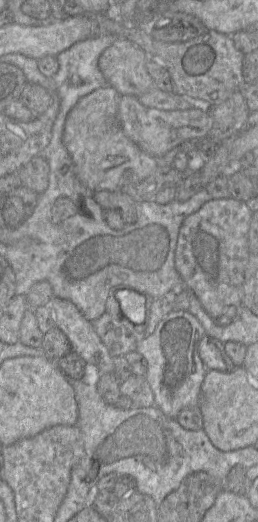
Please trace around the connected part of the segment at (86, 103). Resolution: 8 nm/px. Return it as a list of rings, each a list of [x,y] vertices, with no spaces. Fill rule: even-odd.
[[[110,85],[98,88],[82,97],[69,111],[65,120],[62,141],[72,158],[74,173],[83,185],[94,192],[120,191],[126,185],[139,183],[146,179],[159,165],[156,157],[144,152],[122,131],[118,120],[120,97],[117,90]]]

